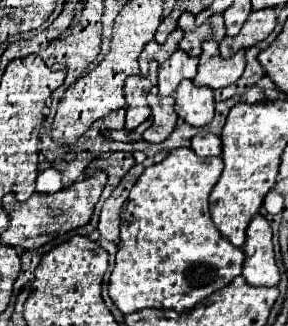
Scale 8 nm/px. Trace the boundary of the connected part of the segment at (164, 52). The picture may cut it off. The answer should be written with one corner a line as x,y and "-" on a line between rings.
178,28
178,30
174,30
174,32
168,36
166,44
148,42
146,48
144,48
142,54
140,54
140,74
142,74
142,76
148,74
148,64
150,64
150,60
156,60
158,64
162,64
166,58
170,58
170,54
178,48
178,42
182,40
182,36
184,36
184,32

